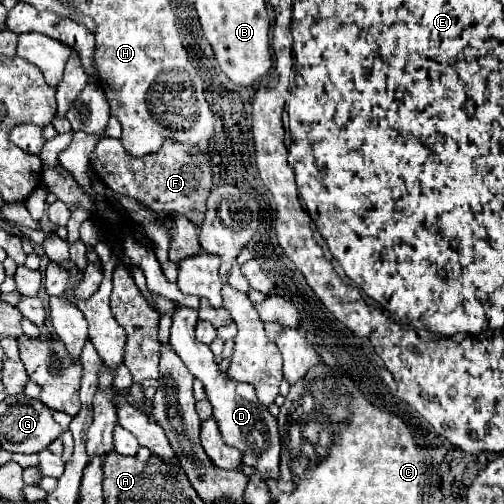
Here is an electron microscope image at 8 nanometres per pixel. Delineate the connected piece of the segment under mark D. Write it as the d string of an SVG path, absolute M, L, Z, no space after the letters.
M177 304L177 308L171 314L171 320L173 320L171 348L177 352L177 356L183 360L183 364L189 368L189 372L205 384L205 394L213 406L213 418L219 424L223 440L241 452L241 462L245 466L253 466L263 478L277 478L279 476L279 450L281 450L277 420L269 414L269 410L265 410L265 406L259 404L251 384L231 382L223 372L217 370L213 352L209 350L209 346L201 344L195 338L197 310Z

